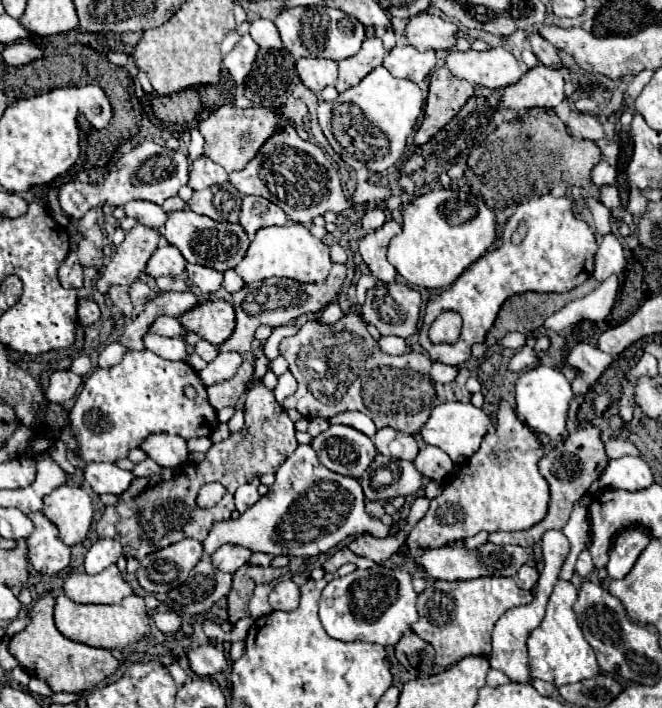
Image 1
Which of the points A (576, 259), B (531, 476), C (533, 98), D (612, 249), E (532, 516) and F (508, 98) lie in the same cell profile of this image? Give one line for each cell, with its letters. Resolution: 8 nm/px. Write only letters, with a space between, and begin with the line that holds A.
A
B E
C F
D

